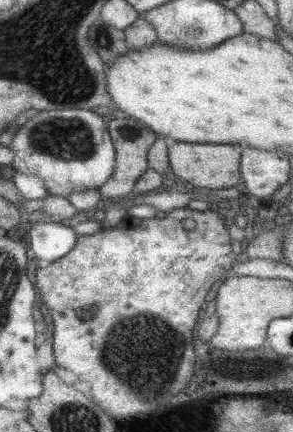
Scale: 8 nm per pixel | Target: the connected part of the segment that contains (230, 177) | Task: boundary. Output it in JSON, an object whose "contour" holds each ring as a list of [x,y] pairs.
{"contour":[[[173,141],[167,147],[169,165],[181,181],[208,189],[231,188],[241,182],[240,157],[243,147],[237,144],[184,143]]]}

